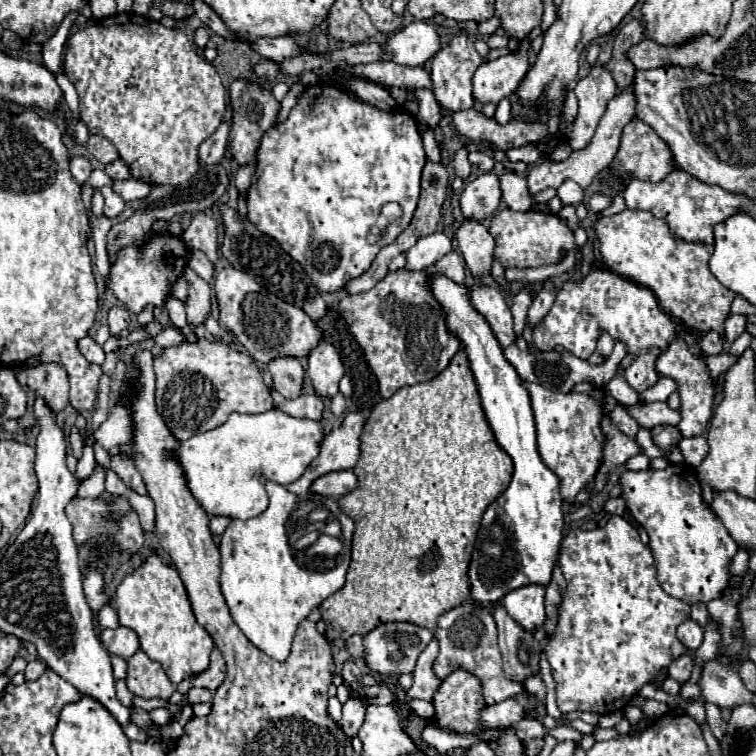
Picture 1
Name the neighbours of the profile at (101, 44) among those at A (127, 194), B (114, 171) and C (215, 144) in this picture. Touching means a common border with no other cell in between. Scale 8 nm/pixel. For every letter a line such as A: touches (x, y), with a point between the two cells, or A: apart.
A: touches (142, 180)
B: touches (126, 165)
C: touches (199, 149)

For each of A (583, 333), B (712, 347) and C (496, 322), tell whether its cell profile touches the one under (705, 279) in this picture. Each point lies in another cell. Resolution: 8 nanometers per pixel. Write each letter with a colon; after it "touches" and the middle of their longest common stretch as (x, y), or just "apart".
A: touches (647, 288)
B: touches (711, 331)
C: apart

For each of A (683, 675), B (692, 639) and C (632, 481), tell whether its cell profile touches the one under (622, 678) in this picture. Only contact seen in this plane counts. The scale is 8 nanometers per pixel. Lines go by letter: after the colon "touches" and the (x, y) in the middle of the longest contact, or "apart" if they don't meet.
A: touches (681, 656)
B: touches (679, 639)
C: touches (659, 581)

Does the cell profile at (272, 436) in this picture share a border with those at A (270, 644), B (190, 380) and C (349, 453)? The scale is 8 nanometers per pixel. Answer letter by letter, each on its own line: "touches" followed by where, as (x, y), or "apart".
A: touches (268, 500)
B: touches (225, 422)
C: touches (309, 463)

